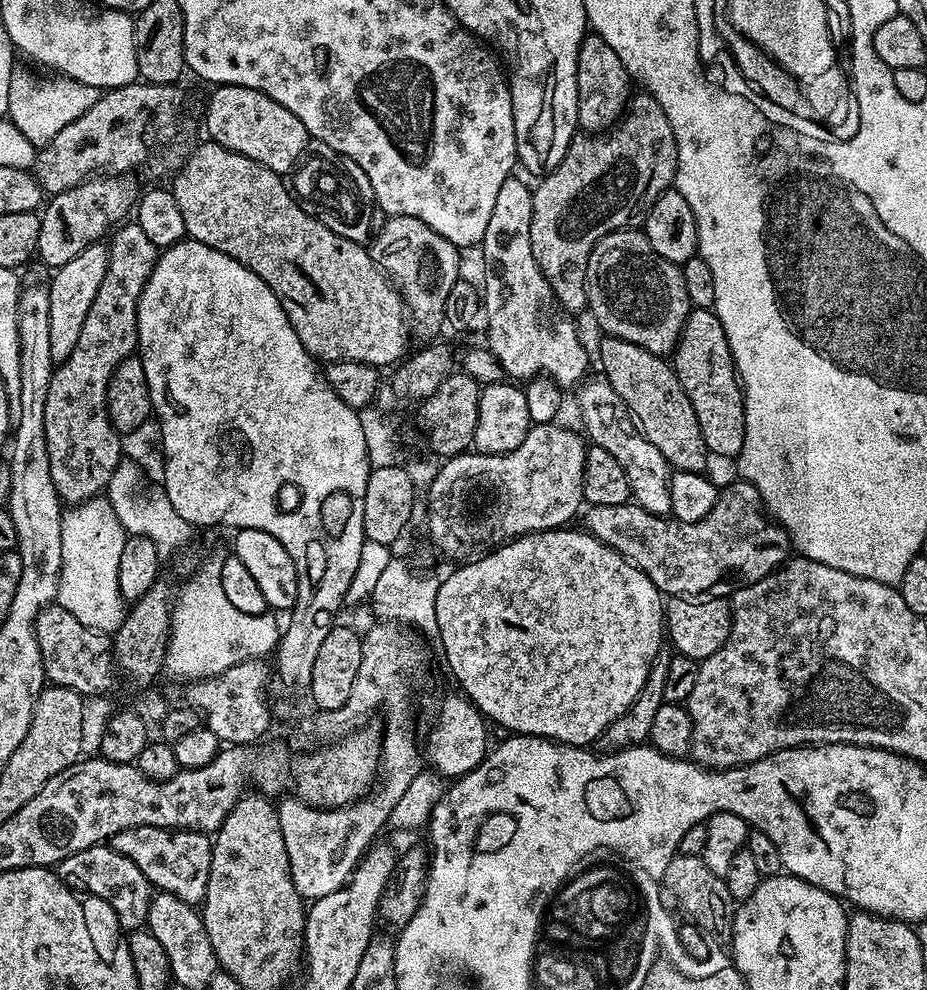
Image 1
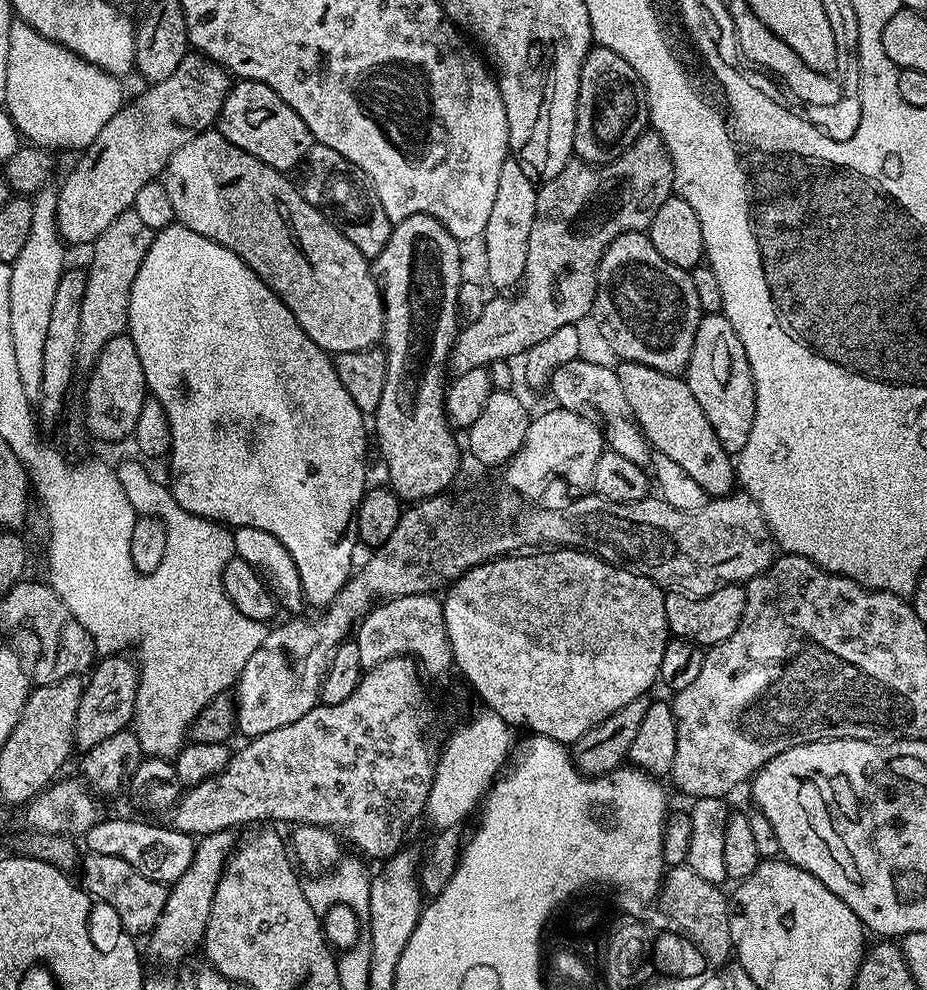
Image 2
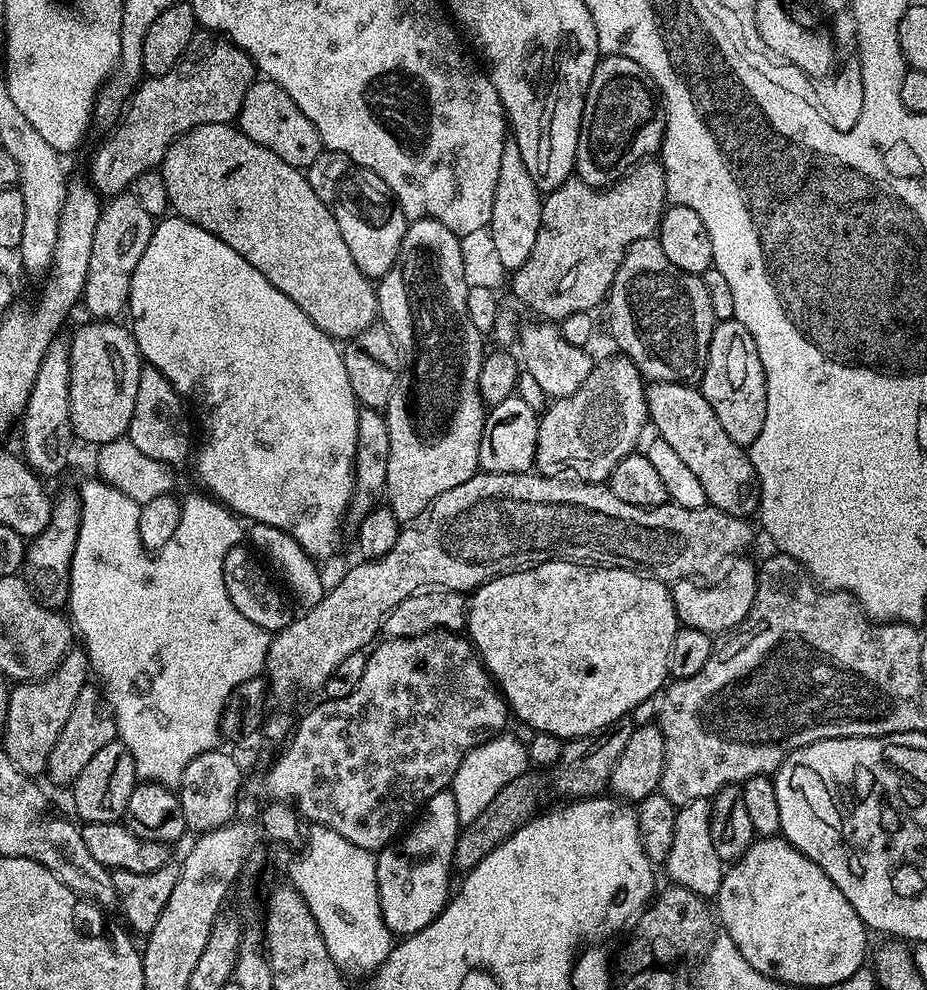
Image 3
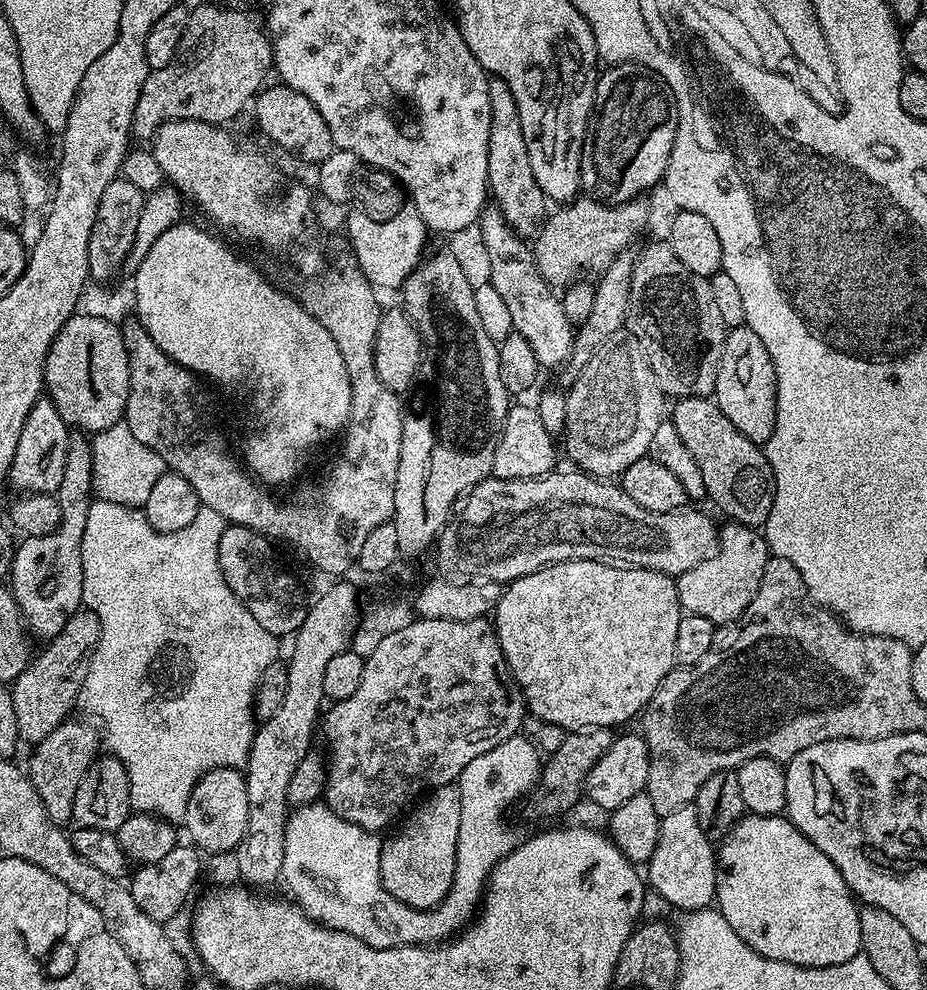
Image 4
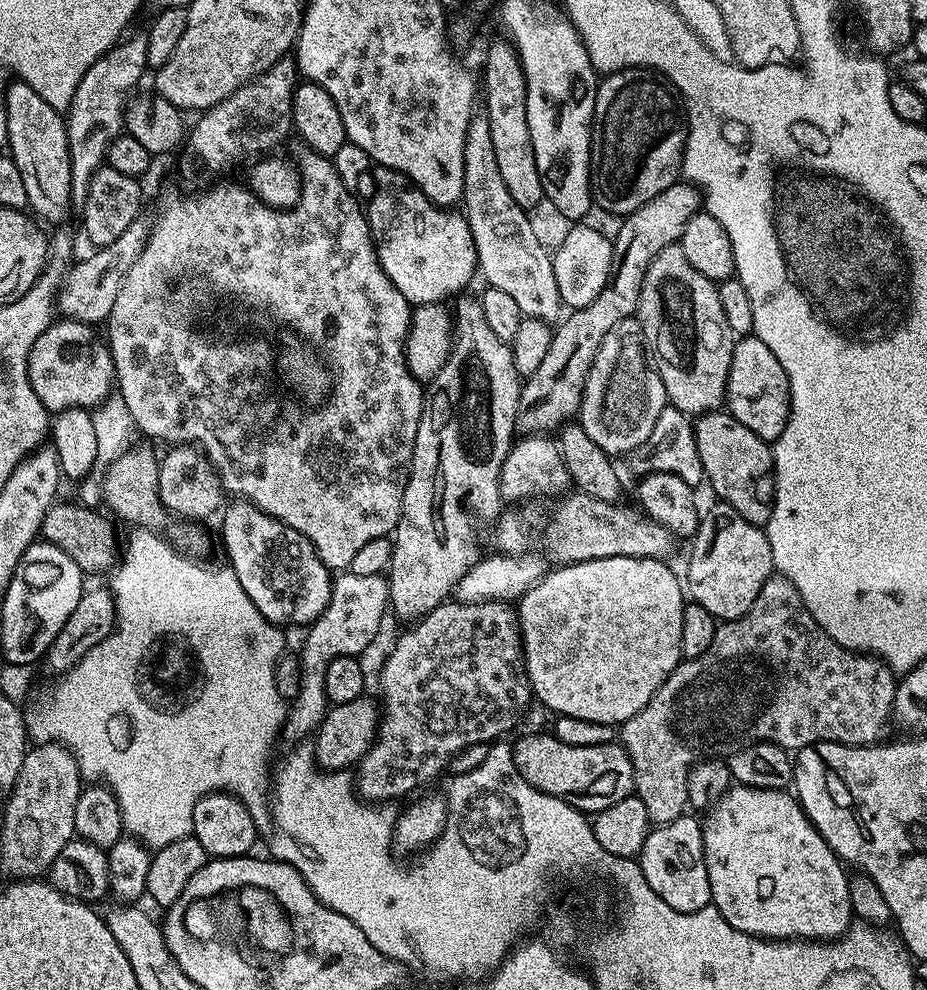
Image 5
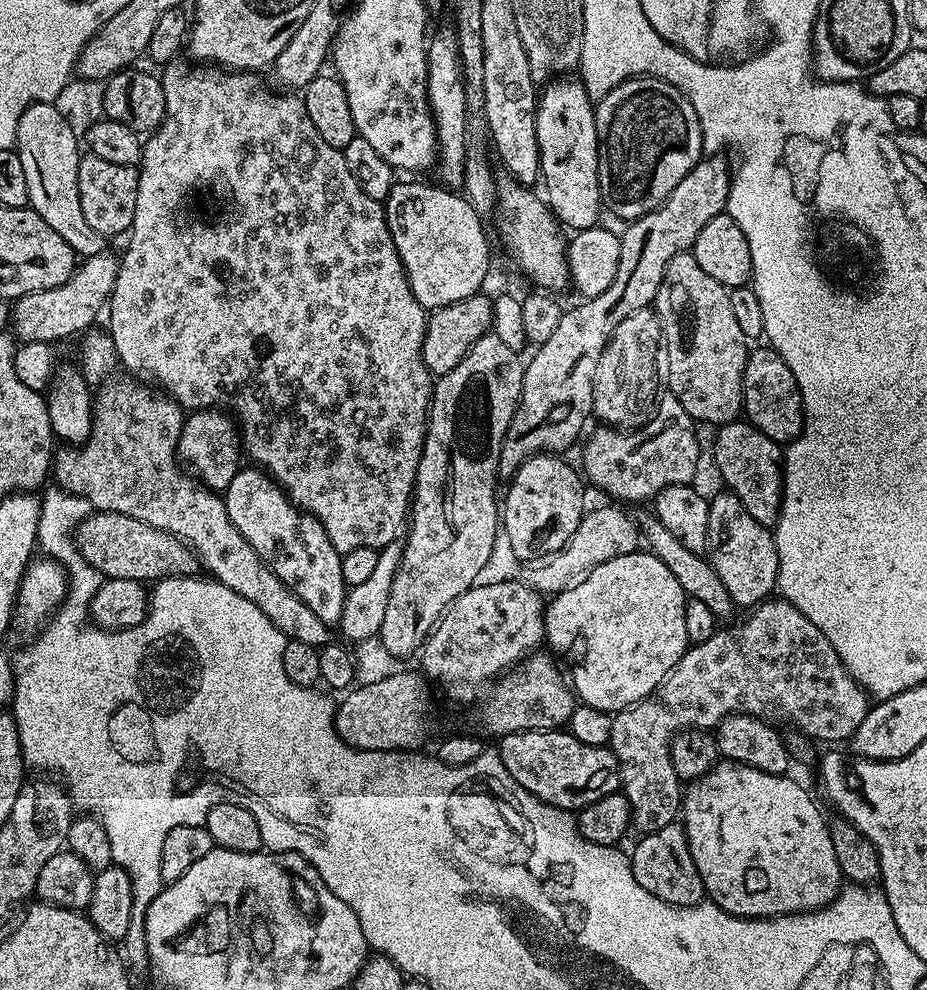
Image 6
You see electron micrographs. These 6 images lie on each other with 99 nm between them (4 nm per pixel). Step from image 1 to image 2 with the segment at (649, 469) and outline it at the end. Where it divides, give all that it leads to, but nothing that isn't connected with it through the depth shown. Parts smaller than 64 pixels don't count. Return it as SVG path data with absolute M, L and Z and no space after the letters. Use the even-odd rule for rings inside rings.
M582 359L570 361L553 372L548 387L555 405L559 408L578 412L581 414L590 411L595 415L600 414L599 419L605 433L607 447L624 458L630 459L636 465L645 467L651 461L651 449L644 433L637 426L630 402L623 393L622 384L614 368L598 366Z

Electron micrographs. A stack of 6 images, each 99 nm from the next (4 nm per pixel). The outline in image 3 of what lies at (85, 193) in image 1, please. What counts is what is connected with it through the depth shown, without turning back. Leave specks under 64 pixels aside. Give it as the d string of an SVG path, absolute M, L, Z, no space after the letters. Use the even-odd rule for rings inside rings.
M216 34L196 35L169 72L147 77L133 91L118 123L111 129L112 136L106 137L92 156L92 187L102 196L127 191L142 173L159 169L164 163L164 151L177 136L198 124L235 121L246 89L257 76L255 64L241 48Z

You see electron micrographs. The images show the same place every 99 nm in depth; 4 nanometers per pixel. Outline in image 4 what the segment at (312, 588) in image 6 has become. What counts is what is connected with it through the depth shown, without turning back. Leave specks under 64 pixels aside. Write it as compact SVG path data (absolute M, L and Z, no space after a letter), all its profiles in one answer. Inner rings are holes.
M228 524L218 542L218 562L230 590L258 618L259 624L277 638L291 637L302 626L309 605L296 585L296 580L280 565L273 541L252 528Z

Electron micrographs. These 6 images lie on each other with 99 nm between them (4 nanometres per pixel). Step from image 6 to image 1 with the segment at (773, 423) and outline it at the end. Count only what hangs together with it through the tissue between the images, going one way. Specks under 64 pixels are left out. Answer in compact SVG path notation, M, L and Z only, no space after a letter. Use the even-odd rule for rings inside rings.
M693 307L688 313L680 340L675 352L671 353L670 363L676 371L678 382L682 382L682 390L686 390L686 398L690 398L690 406L694 406L694 414L698 414L698 426L702 430L702 438L706 442L709 453L713 457L739 456L746 438L746 414L744 413L744 389L740 387L740 377L736 374L736 364L732 361L730 346L726 342L726 330L722 330L722 322L716 317L712 308Z

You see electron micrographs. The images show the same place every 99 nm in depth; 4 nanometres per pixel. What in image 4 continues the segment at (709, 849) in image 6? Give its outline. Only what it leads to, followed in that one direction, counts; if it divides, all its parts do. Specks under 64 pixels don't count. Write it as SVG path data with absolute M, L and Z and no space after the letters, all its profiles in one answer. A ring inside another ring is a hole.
M745 814L728 831L727 836L719 841L716 848L716 898L714 904L724 915L726 922L730 922L730 930L734 930L734 934L738 934L738 938L742 938L742 942L746 942L746 946L750 946L755 952L765 956L767 960L790 962L807 968L829 968L830 966L838 966L842 962L850 962L850 958L861 955L860 908L856 897L846 886L838 866L834 866L834 862L830 862L830 858L826 858L826 854L822 854L822 850L818 850L818 846L814 846L814 842L810 842L810 838L801 834L787 815L754 816Z

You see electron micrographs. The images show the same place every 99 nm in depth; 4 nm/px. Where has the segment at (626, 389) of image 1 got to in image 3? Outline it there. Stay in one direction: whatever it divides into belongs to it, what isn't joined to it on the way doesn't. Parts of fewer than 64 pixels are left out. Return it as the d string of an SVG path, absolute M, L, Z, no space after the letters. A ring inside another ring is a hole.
M657 380L647 385L644 397L651 427L656 427L655 435L667 442L698 477L698 482L702 482L708 504L728 516L751 517L751 512L753 515L760 507L756 472L747 451L722 430L722 422L710 410L710 402L706 402L699 387Z

